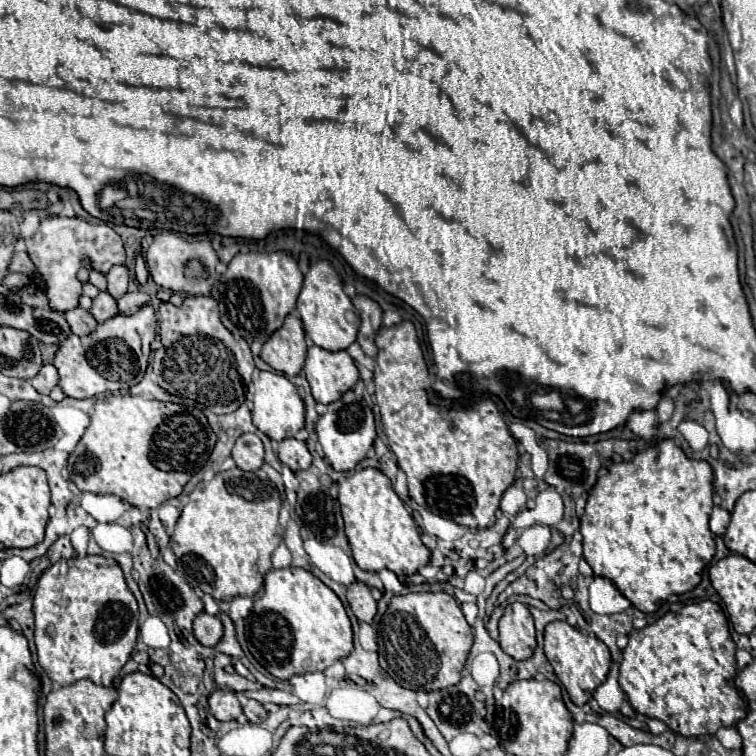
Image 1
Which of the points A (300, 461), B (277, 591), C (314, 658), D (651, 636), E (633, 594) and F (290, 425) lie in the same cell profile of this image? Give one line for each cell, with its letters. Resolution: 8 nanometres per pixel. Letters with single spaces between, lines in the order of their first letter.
A
B C
D
E
F

